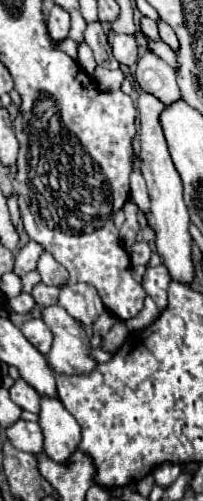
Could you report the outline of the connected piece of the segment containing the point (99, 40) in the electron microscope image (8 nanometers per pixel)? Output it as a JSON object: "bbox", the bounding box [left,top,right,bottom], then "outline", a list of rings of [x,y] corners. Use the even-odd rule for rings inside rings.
{"bbox":[85,21,119,69],"outline":[[[99,21],[87,25],[87,29],[85,29],[85,43],[93,49],[97,65],[101,65],[101,67],[105,67],[105,69],[119,69],[119,63],[117,63],[115,57],[111,55],[109,39],[107,39],[107,35],[103,33],[103,27],[101,27]]]}

